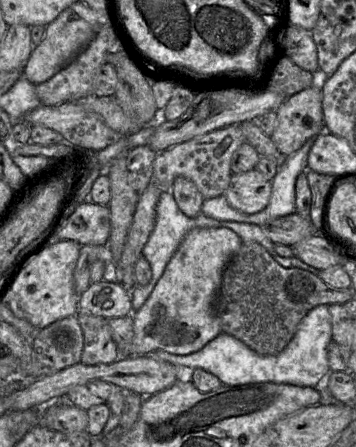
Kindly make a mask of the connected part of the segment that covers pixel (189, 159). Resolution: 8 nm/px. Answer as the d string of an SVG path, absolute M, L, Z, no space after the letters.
M232 124L177 144L157 153L153 162L152 182L161 192L171 192L174 180L183 176L197 185L204 199L224 195L233 175L232 156L244 142L246 139L239 124Z

